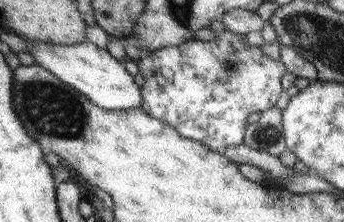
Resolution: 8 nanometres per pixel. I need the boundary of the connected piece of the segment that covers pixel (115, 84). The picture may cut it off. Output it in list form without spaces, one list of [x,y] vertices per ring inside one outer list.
[[[25,40],[27,52],[35,57],[37,65],[55,74],[62,82],[83,94],[93,105],[109,110],[139,109],[143,103],[140,86],[127,72],[125,64],[117,61],[107,49],[93,42],[61,45],[51,42]]]

